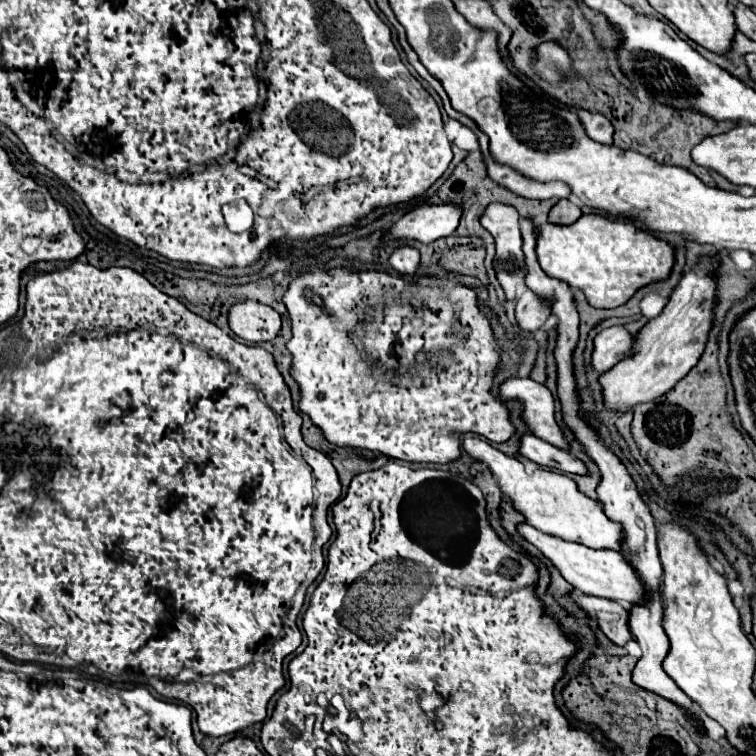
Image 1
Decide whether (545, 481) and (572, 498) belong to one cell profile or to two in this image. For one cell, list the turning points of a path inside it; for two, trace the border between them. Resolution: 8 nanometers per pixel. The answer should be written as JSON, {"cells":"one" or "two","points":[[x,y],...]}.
{"cells":"one","points":[[558,492]]}

